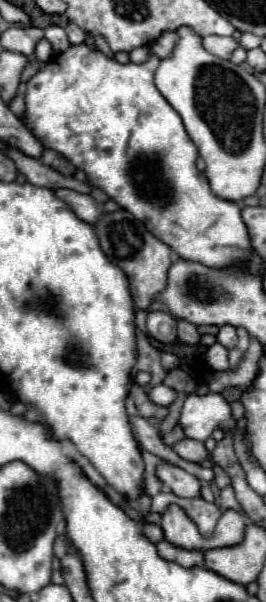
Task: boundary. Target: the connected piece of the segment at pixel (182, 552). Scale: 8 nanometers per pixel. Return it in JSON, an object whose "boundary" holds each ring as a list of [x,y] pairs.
{"boundary":[[[160,541],[156,545],[158,549],[158,555],[166,561],[172,561],[172,563],[178,563],[186,569],[190,567],[196,567],[196,565],[202,565],[202,553],[200,551],[186,551],[186,549],[180,549],[180,547],[174,547],[170,545],[168,541]]]}

